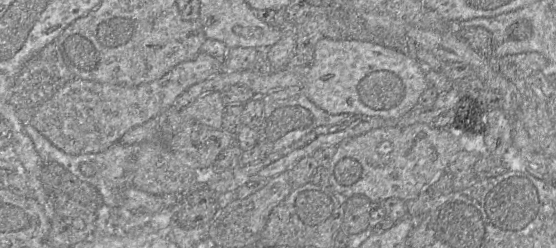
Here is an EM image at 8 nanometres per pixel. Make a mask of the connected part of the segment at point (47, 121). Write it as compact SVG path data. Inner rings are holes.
M200 52L194 59L184 61L158 80L138 86L124 86L73 78L47 101L33 110L30 125L54 146L70 155L102 152L118 143L130 129L142 125L172 107L175 100L192 85L223 71L223 58Z

